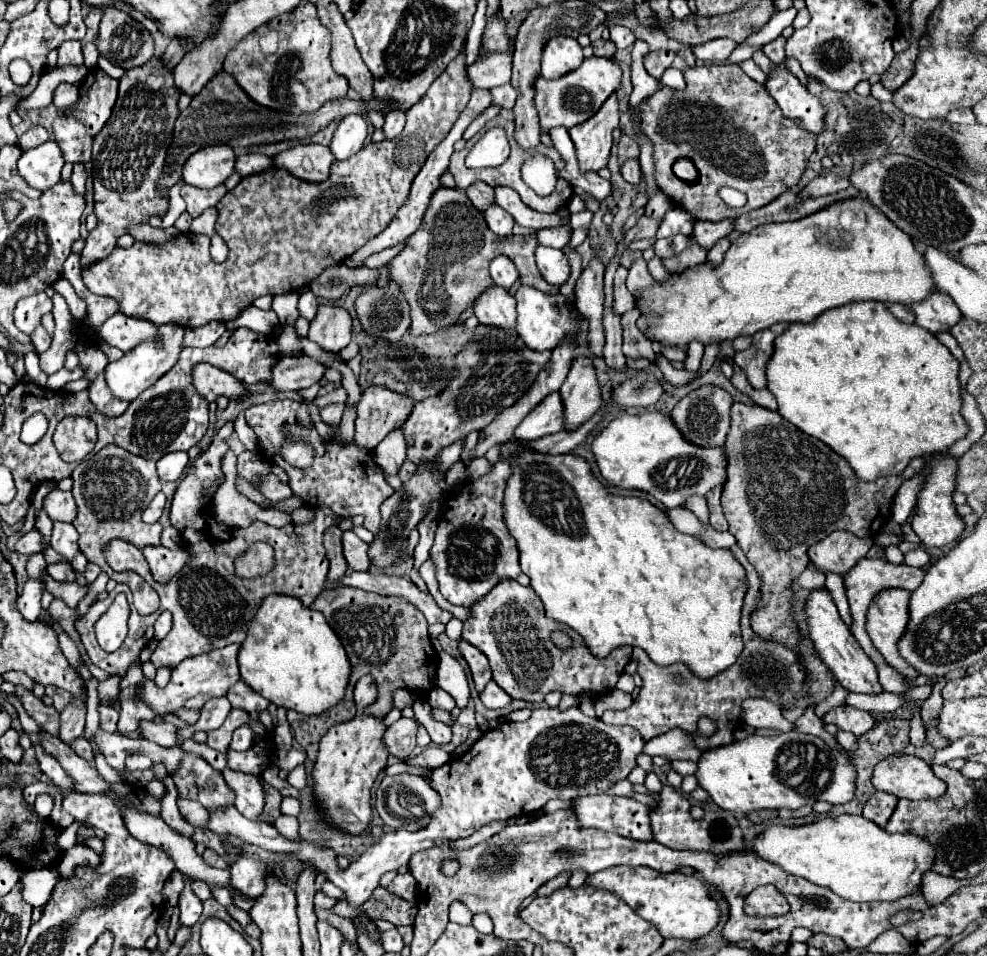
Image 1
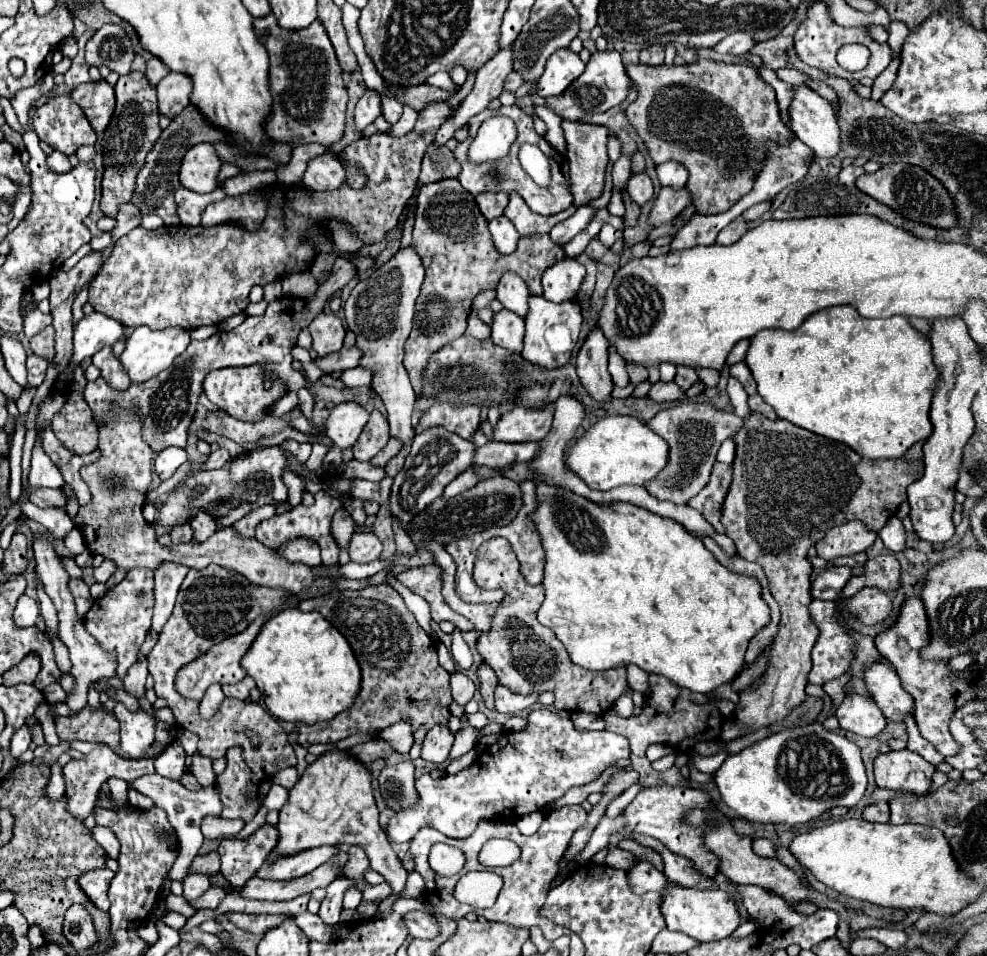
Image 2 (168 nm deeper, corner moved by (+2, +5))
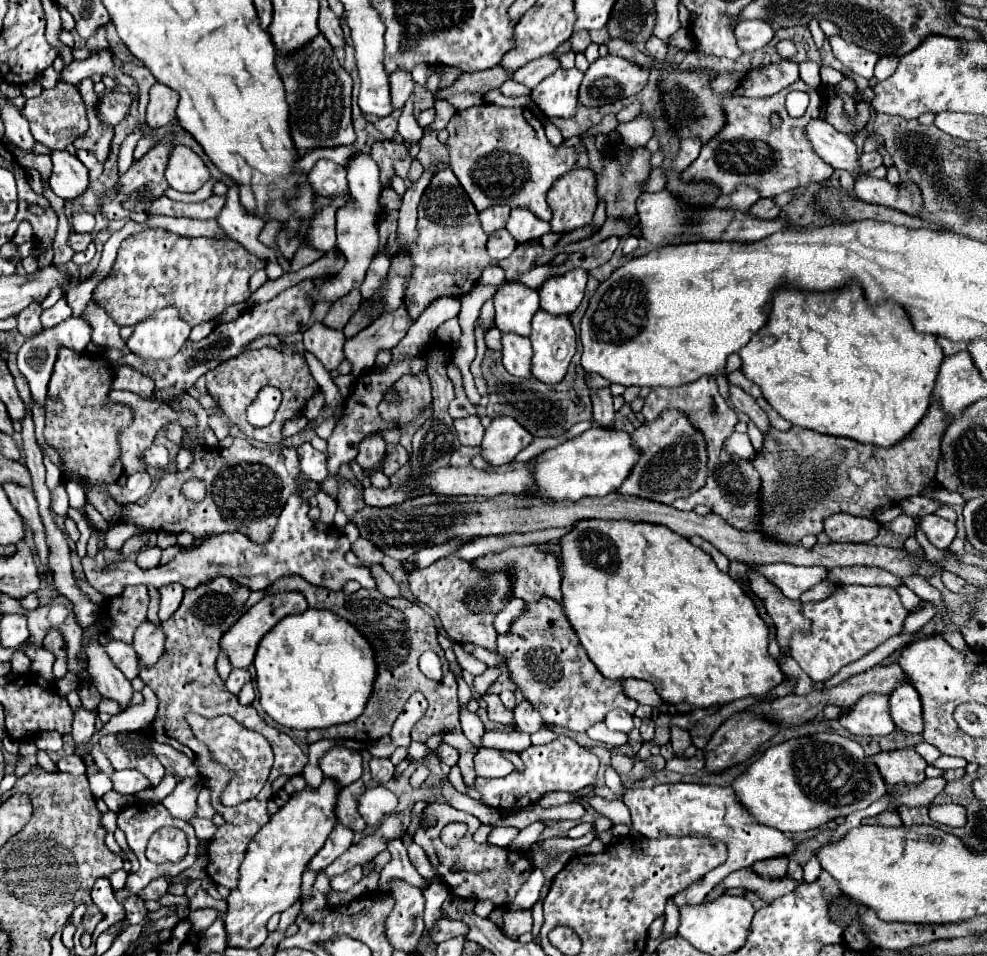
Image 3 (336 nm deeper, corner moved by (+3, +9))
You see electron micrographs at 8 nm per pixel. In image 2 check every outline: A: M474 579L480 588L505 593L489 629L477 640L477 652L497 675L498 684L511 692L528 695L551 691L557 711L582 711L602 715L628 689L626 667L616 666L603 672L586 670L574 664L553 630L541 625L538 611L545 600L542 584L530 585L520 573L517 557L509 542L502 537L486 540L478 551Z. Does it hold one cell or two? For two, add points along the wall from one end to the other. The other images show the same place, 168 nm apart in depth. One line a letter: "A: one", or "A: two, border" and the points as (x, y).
A: one

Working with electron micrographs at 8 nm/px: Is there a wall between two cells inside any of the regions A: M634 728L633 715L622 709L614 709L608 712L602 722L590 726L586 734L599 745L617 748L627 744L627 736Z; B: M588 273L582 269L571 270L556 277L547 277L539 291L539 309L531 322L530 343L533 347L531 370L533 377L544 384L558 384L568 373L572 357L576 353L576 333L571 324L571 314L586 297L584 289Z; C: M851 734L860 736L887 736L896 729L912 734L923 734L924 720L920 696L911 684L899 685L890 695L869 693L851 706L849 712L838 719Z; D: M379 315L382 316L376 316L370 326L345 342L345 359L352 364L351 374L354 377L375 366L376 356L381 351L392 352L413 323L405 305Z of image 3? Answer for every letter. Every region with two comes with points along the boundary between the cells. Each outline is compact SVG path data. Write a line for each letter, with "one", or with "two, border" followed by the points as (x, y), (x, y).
A: two, border (603, 720), (609, 729), (622, 732), (626, 737)
B: two, border (539, 309), (543, 309), (553, 315), (570, 315)
C: two, border (889, 695), (889, 714), (897, 728)
D: one

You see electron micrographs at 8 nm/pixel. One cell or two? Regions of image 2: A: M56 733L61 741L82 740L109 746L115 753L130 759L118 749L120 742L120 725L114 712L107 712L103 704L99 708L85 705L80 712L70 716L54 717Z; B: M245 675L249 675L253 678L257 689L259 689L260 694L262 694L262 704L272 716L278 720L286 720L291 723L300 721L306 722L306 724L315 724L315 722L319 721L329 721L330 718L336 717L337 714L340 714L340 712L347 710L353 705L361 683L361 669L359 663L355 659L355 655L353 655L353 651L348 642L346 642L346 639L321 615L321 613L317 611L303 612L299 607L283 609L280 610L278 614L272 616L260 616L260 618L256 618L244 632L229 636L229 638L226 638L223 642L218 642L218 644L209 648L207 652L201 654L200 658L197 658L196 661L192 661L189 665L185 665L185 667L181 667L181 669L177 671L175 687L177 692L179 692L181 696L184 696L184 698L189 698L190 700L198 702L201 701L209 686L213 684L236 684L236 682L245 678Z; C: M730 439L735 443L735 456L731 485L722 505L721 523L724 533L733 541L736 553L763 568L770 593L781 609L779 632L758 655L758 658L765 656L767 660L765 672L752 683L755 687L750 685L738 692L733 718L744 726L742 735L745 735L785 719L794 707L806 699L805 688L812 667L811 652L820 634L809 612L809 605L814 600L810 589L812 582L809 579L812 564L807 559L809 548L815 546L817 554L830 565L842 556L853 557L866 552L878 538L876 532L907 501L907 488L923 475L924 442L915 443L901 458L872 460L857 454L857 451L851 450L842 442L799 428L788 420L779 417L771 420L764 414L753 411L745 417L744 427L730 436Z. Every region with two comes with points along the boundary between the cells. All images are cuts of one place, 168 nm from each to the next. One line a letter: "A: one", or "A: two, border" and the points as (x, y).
A: one
B: two, border (271, 616), (262, 624), (240, 658), (239, 665), (246, 674)
C: two, border (875, 532), (868, 529), (858, 519), (852, 519), (831, 527), (814, 545)

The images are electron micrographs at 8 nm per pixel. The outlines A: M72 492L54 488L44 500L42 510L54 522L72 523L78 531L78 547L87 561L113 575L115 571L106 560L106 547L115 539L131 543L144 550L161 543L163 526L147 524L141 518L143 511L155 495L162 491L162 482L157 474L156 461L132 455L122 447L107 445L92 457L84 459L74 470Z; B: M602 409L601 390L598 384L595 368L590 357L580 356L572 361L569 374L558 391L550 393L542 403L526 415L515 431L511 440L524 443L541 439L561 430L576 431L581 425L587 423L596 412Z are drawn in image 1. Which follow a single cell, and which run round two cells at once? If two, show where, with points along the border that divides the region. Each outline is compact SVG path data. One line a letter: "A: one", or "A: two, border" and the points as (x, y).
A: two, border (72, 492), (71, 494), (76, 504), (76, 516), (72, 522)
B: two, border (559, 392), (558, 395), (561, 399), (563, 410), (564, 429)

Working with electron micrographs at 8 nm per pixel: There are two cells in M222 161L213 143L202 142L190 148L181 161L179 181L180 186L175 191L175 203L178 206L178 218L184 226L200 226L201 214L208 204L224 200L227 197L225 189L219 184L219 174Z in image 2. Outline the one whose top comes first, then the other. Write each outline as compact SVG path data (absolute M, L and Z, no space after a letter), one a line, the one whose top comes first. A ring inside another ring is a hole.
M202 142L190 148L181 161L179 181L185 189L199 194L219 187L222 161L213 143Z
M180 185L175 191L175 203L178 206L178 218L184 226L200 226L201 214L204 213L208 204L224 200L227 197L222 185L215 188L213 192L199 194L185 189Z

